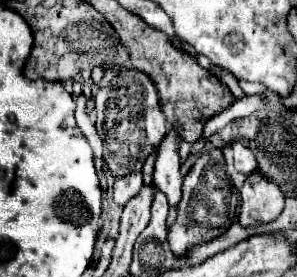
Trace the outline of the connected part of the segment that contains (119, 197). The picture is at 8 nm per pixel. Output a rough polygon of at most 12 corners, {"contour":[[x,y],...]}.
{"contour":[[140,171],[118,177],[114,201],[124,205],[142,187]]}

